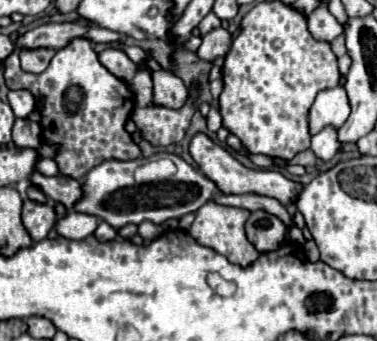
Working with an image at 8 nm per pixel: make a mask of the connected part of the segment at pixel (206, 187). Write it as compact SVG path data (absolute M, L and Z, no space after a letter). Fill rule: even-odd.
M160 152L160 154L154 154L152 158L140 158L140 160L128 160L128 162L106 160L86 174L86 180L82 182L82 186L84 186L84 198L74 206L74 210L84 214L94 214L106 220L116 230L126 224L140 224L142 220L162 224L164 220L180 218L188 212L196 212L200 206L204 206L212 198L212 192L216 190L216 184L212 184L212 180L208 180L200 170L184 162L180 156L168 154L168 152ZM160 158L172 160L176 164L176 174L164 180L136 182L134 178L136 168Z

